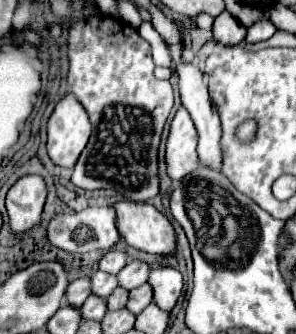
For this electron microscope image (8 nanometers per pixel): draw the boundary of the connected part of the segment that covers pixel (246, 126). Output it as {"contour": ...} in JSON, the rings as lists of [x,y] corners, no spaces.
{"contour":[[[248,119],[244,121],[238,129],[236,129],[236,137],[240,143],[250,143],[254,137],[256,137],[256,121],[254,119]]]}

